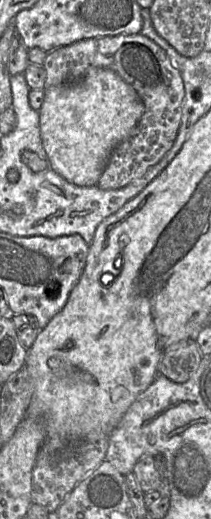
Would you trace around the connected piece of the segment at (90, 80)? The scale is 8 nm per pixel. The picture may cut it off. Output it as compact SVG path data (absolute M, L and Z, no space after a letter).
M90 68L77 82L44 88L40 132L50 167L81 187L96 185L114 148L135 129L144 104L135 89L116 72Z

